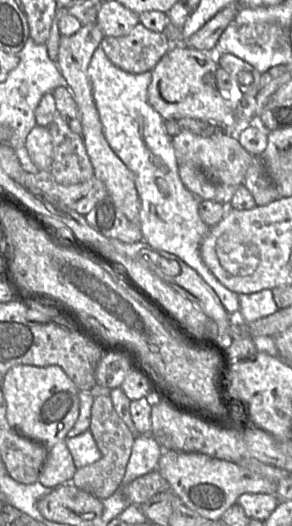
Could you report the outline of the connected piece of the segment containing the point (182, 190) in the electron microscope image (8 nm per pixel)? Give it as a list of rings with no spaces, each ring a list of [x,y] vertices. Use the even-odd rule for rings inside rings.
[[[99,46],[91,57],[87,75],[104,135],[112,150],[134,175],[140,199],[142,240],[157,250],[178,256],[213,289],[230,315],[238,315],[238,294],[222,285],[202,261],[200,246],[211,227],[198,214],[201,199],[190,192],[180,179],[178,160],[172,137],[164,127],[165,120],[148,101],[152,71],[140,74],[126,72],[114,65]],[[157,179],[163,179],[167,183],[168,195],[160,192]]]

